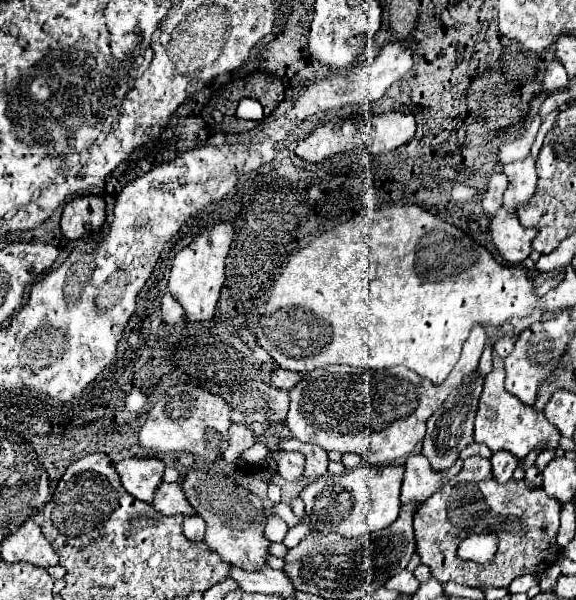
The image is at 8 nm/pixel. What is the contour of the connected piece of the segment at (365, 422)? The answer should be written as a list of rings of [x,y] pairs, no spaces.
[[[473,331],[463,345],[459,363],[441,385],[433,385],[405,367],[373,371],[339,365],[311,371],[289,391],[291,405],[287,427],[299,441],[315,443],[325,451],[357,453],[371,465],[401,463],[409,457],[415,445],[423,441],[427,419],[443,405],[449,391],[459,387],[463,377],[477,369],[483,347],[485,333]]]

